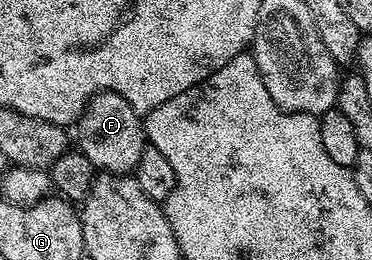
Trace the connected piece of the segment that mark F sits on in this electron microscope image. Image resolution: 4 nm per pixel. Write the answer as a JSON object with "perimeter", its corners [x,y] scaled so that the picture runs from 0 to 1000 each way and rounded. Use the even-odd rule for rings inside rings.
{"perimeter":[[[274,346],[237,385],[234,412],[212,450],[207,496],[207,569],[266,662],[349,673],[368,615],[379,615],[379,585],[401,558],[387,458],[366,435],[341,377],[301,346]]]}

